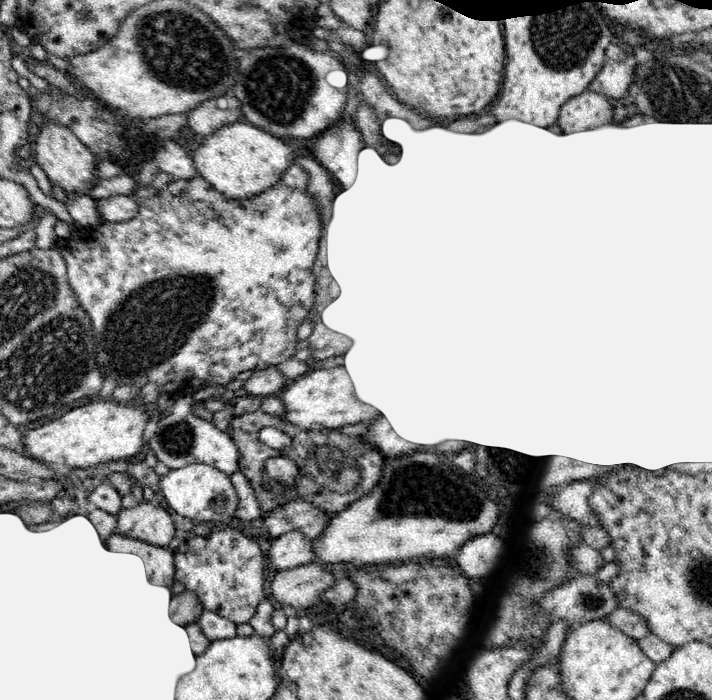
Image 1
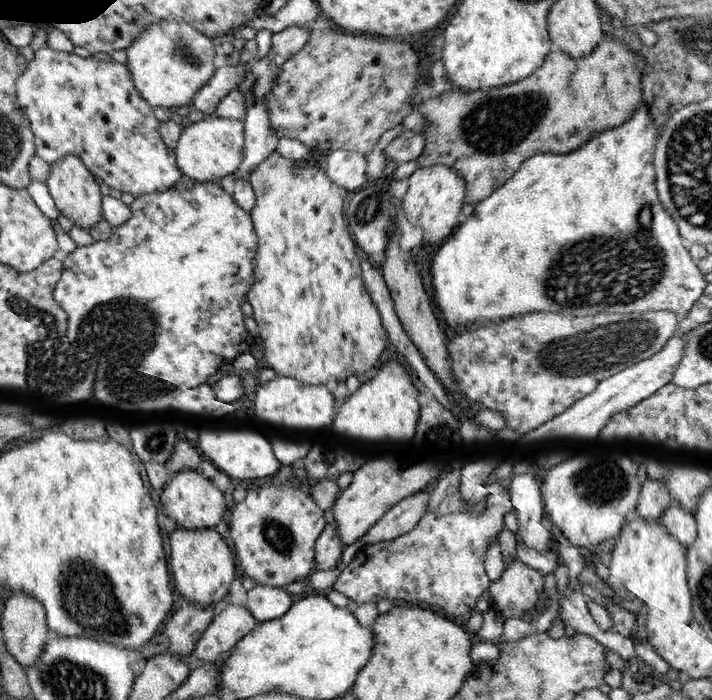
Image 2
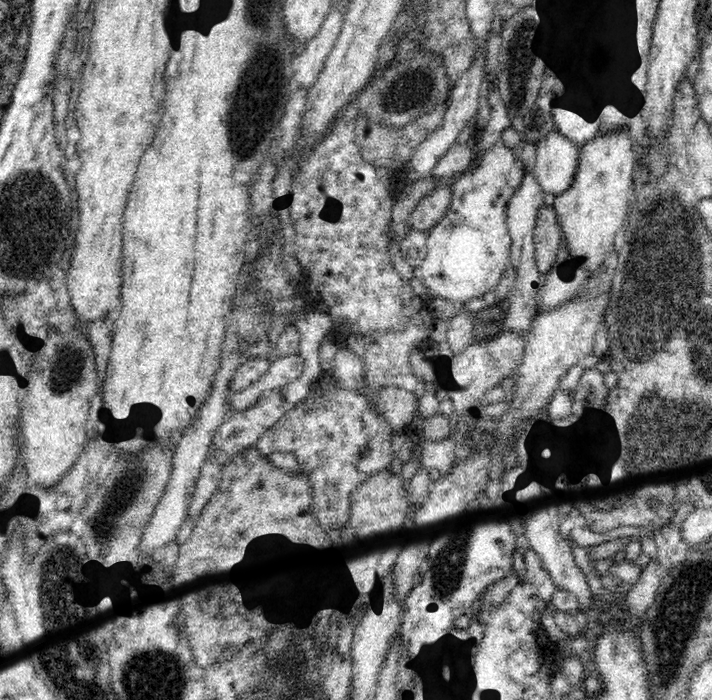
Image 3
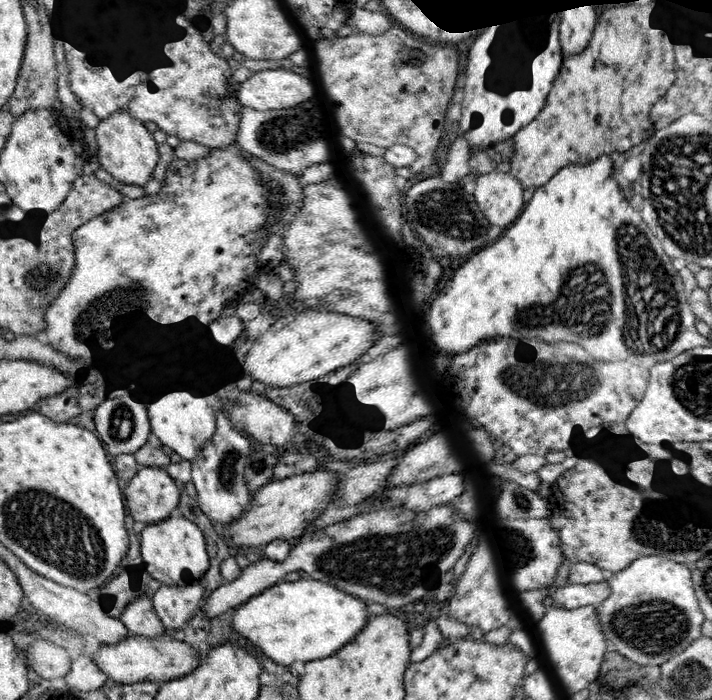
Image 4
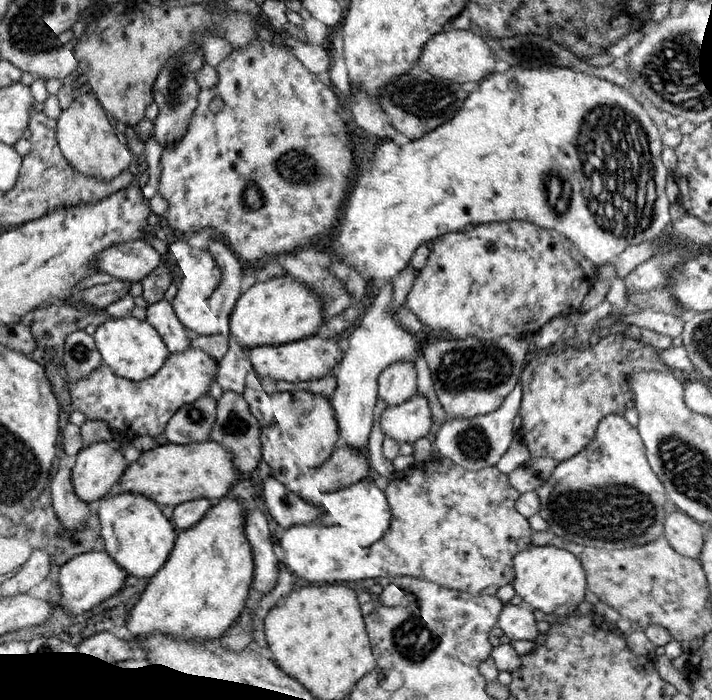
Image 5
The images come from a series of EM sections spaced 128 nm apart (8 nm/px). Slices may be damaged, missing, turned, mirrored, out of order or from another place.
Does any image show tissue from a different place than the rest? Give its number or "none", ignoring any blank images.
3

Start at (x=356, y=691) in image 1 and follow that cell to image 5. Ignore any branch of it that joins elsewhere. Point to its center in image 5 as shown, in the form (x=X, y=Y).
(x=320, y=638)

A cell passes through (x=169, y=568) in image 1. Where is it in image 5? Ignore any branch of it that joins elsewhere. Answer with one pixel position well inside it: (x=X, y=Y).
(x=138, y=537)

